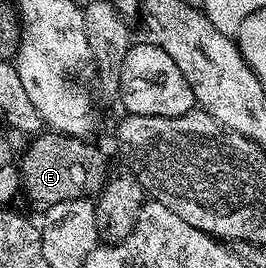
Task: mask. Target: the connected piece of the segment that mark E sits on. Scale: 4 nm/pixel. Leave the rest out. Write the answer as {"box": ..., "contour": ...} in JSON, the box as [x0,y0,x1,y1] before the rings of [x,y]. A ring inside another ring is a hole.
{"box":[20,130,110,208],"contour":[[[48,130],[38,134],[20,158],[20,182],[29,198],[47,208],[66,199],[92,198],[99,195],[110,176],[103,152],[79,135]]]}

